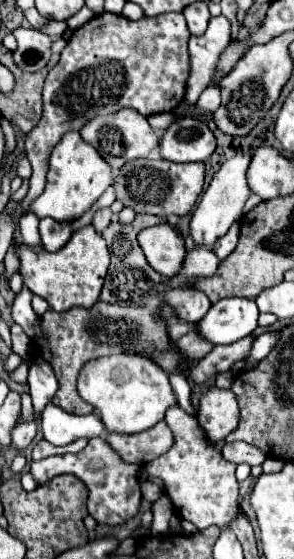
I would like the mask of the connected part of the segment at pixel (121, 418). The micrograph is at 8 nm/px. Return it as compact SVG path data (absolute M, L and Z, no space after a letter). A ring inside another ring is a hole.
M119 352L87 362L79 374L77 390L79 396L93 406L105 430L117 434L143 432L155 426L157 420L163 420L169 406L177 404L169 386L169 374L141 352Z

